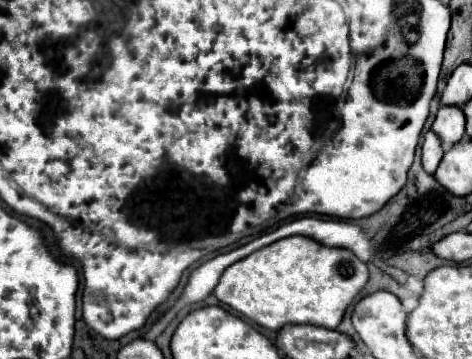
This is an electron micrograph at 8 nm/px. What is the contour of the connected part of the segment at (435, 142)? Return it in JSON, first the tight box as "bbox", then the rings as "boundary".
{"bbox":[423,132,443,174],"boundary":[[[427,132],[425,134],[425,140],[423,140],[423,168],[433,174],[443,158],[443,146],[441,146],[441,140],[435,132]]]}

